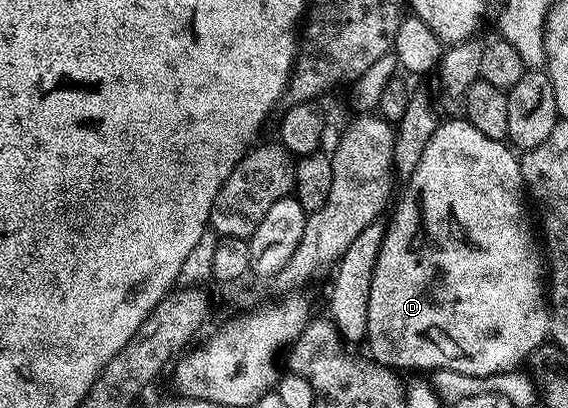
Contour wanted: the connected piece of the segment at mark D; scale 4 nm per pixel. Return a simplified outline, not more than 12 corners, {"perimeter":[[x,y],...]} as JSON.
{"perimeter":[[441,121],[370,280],[372,361],[476,377],[549,337],[513,147]]}

